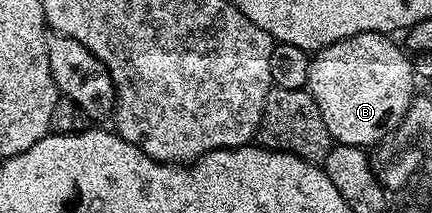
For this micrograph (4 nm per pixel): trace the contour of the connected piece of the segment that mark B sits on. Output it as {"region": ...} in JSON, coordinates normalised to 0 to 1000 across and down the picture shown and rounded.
{"region":[[[826,155],[806,183],[752,211],[718,268],[706,413],[722,446],[731,502],[741,502],[741,540],[750,540],[750,596],[759,596],[766,648],[780,676],[873,685],[910,606],[926,596],[949,479],[958,469],[963,347],[951,272],[935,244],[928,207],[910,211],[903,192],[910,188],[889,155]]]}

